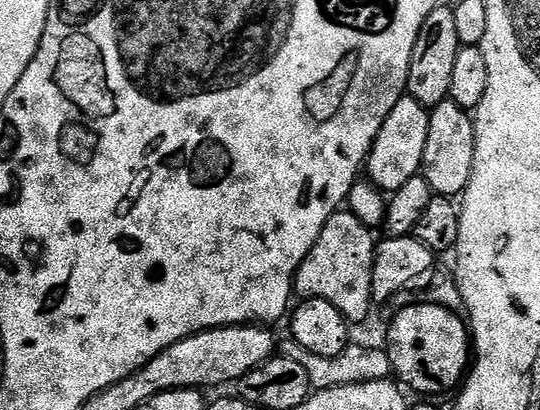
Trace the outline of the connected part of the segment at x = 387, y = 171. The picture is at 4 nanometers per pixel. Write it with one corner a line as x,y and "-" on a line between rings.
408,94
402,96
396,106
392,106
392,114
384,118
384,126
380,126
380,134
376,134
376,142
364,165
365,175
380,191
392,194
421,173
429,121
430,109

